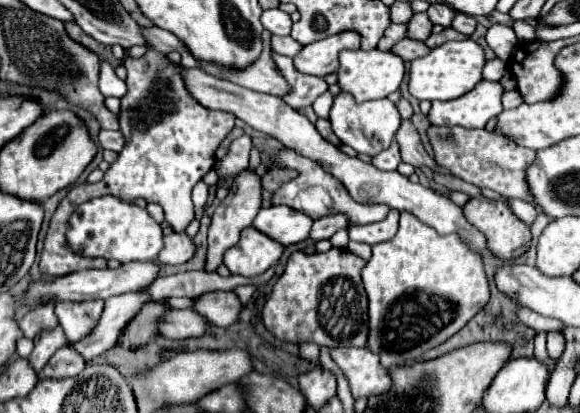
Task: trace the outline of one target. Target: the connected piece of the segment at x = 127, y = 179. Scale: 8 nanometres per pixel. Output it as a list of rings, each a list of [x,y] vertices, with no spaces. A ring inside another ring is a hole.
[[[149,49],[141,59],[125,57],[123,63],[127,69],[127,95],[121,99],[119,127],[125,135],[125,147],[99,183],[75,185],[53,213],[39,259],[39,271],[47,279],[57,279],[81,269],[107,267],[107,259],[83,257],[73,251],[67,241],[67,231],[71,227],[69,217],[83,201],[93,197],[113,195],[125,203],[143,197],[147,203],[161,205],[165,221],[181,233],[193,221],[191,189],[213,169],[215,149],[235,125],[233,113],[207,109],[189,93],[181,75],[181,65],[173,63],[165,53]]]

